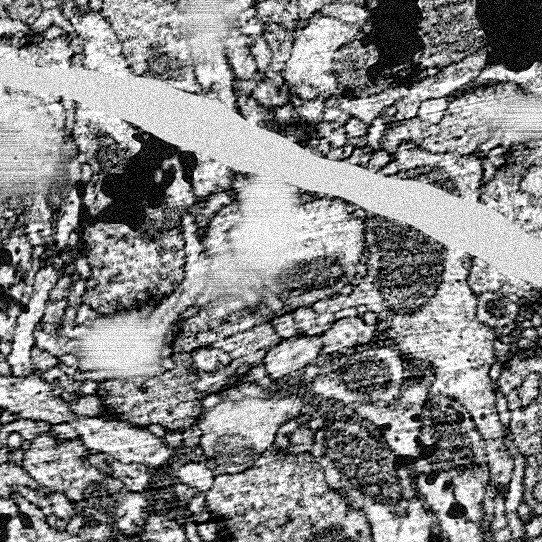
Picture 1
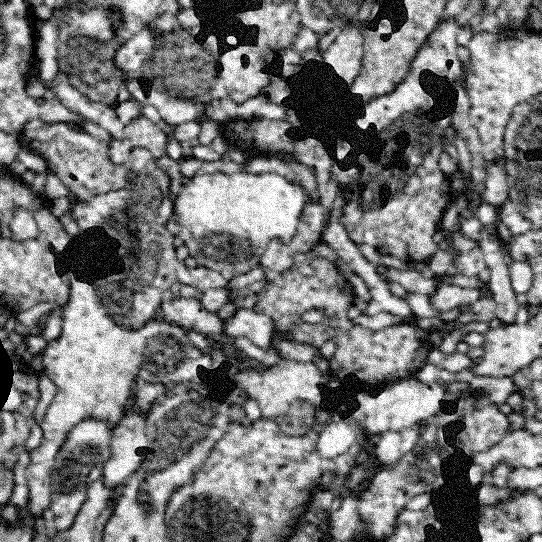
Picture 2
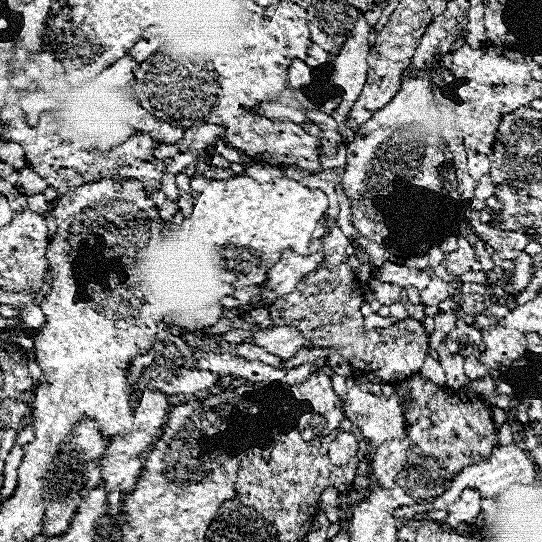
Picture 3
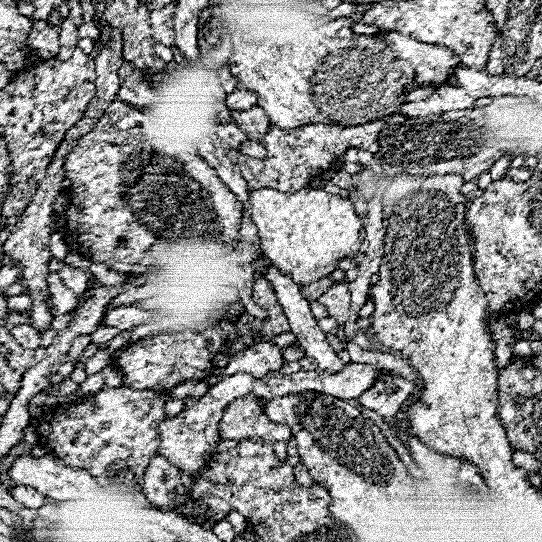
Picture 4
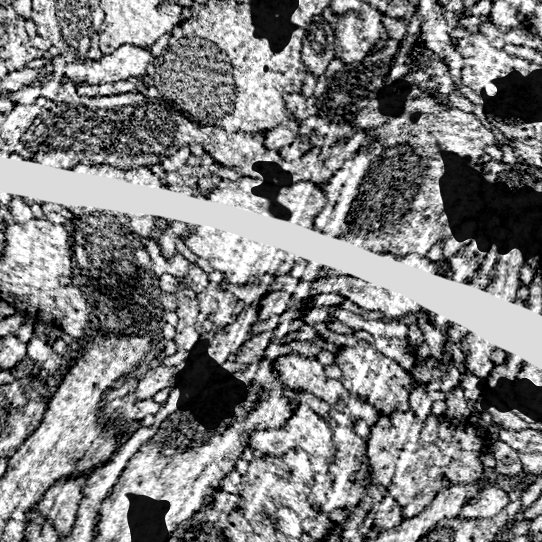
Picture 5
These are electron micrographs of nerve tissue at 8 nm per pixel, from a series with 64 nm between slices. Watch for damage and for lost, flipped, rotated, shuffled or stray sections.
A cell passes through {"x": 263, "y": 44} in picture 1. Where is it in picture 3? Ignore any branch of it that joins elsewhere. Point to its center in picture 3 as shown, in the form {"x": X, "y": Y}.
{"x": 300, "y": 72}

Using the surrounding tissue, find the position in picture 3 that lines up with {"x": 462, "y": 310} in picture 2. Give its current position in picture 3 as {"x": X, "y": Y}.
{"x": 455, "y": 303}

